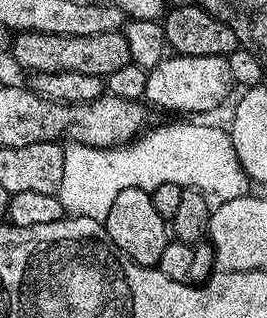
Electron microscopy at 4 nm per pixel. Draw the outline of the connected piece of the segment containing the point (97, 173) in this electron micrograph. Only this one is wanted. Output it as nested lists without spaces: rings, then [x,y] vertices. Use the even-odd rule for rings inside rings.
[[[178,121],[182,123],[166,123],[163,127],[158,127],[147,130],[145,133],[138,136],[137,139],[123,143],[120,147],[89,147],[87,143],[76,143],[73,141],[67,142],[62,148],[64,153],[64,177],[60,181],[60,189],[58,190],[58,200],[62,202],[62,210],[67,216],[73,217],[79,215],[80,217],[88,217],[90,215],[102,215],[102,211],[106,211],[106,207],[112,209],[112,201],[116,201],[116,197],[119,193],[124,193],[124,189],[144,189],[145,191],[154,193],[157,192],[157,187],[162,187],[165,183],[175,183],[178,189],[193,189],[199,191],[202,195],[210,195],[210,199],[226,199],[232,201],[236,197],[247,194],[248,180],[244,169],[240,165],[240,161],[236,157],[236,149],[232,145],[230,140],[229,130],[223,129],[222,131],[218,127],[209,127],[208,124],[202,123],[206,121]]]

